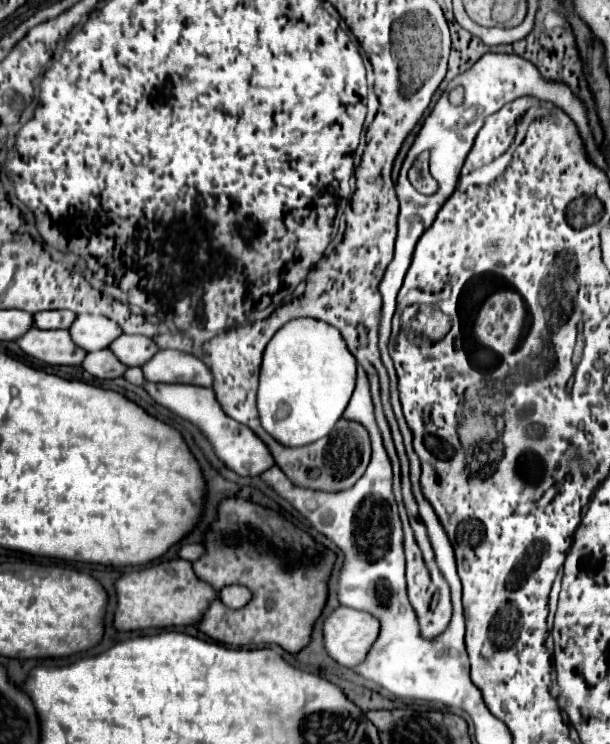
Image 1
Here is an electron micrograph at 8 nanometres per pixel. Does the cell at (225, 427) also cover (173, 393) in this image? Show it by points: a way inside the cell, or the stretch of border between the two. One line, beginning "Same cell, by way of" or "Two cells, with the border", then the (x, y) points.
Same cell, by way of (203, 411)

